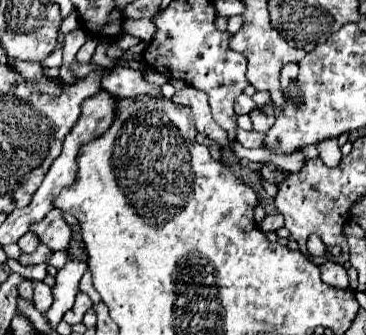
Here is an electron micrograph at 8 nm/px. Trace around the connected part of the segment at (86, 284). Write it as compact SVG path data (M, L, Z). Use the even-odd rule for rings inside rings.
M89 268L84 274L84 279L80 280L79 288L80 291L86 293L90 297L93 304L101 300L99 293L95 290L93 286L92 274Z

